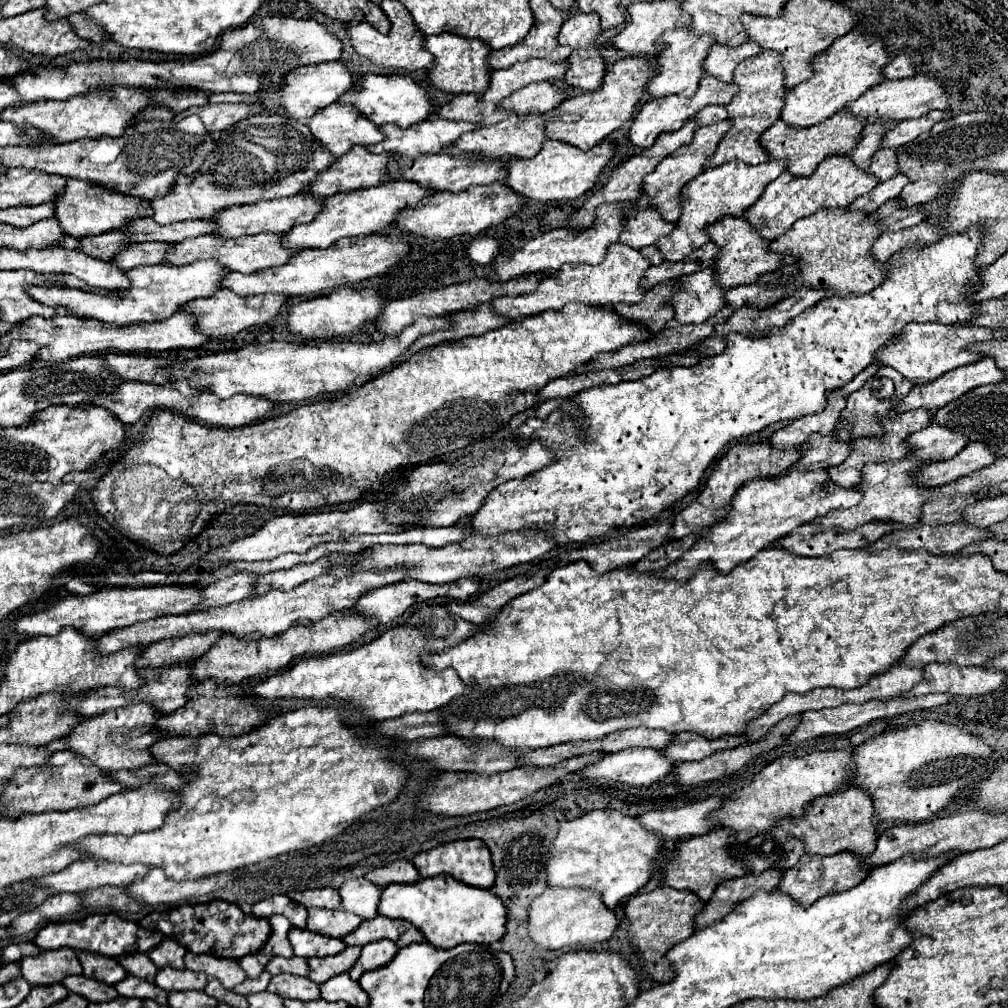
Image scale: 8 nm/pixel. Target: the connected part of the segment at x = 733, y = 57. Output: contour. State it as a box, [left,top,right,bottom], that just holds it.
[704,42,762,82]

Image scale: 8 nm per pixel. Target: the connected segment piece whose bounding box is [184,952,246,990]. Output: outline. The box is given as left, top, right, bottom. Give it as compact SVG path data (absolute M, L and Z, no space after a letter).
M188 952L184 956L186 968L194 970L194 972L204 972L210 978L216 978L222 982L224 988L232 990L236 984L246 980L244 970L238 966L236 960L228 960L228 958L216 958L210 954L192 954Z

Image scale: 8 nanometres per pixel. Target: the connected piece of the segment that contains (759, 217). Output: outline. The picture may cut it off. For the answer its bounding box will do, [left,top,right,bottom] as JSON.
[742,156,878,240]

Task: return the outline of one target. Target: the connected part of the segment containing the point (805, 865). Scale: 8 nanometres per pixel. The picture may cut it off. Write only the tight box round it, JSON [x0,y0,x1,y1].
[778,852,866,906]

